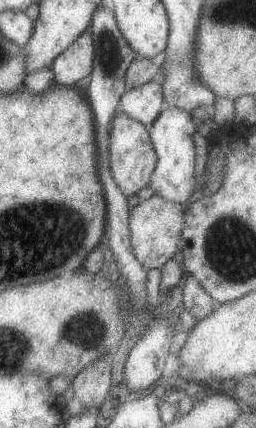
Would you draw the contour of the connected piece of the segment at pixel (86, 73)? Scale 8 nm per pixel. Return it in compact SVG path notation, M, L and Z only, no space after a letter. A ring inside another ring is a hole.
M86 30L54 60L51 68L54 82L59 86L74 87L78 81L90 78L94 56L92 33Z

